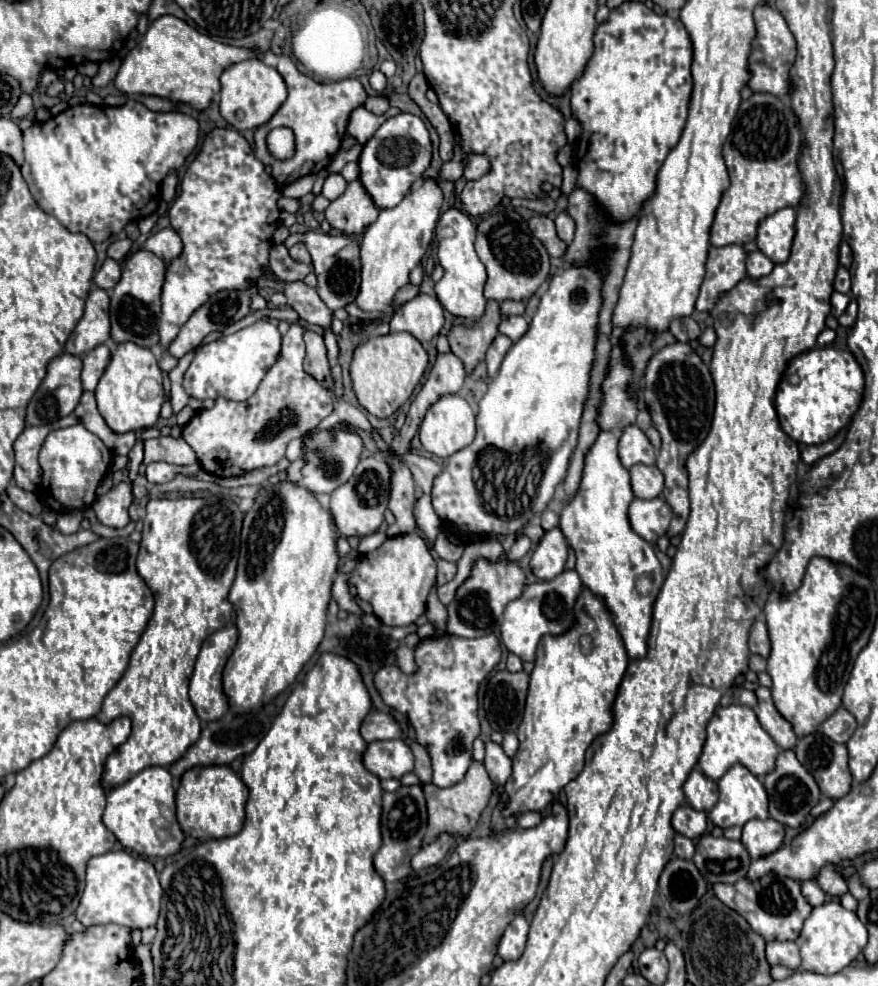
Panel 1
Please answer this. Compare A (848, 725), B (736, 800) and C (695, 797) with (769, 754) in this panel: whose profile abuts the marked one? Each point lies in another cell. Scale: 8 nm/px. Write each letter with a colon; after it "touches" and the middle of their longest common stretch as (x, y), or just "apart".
A: apart
B: touches (743, 766)
C: touches (706, 776)

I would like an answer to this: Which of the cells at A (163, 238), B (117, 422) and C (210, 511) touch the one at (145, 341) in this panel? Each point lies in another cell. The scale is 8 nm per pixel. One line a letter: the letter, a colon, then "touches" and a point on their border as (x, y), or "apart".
A: touches (155, 254)
B: touches (134, 345)
C: apart

